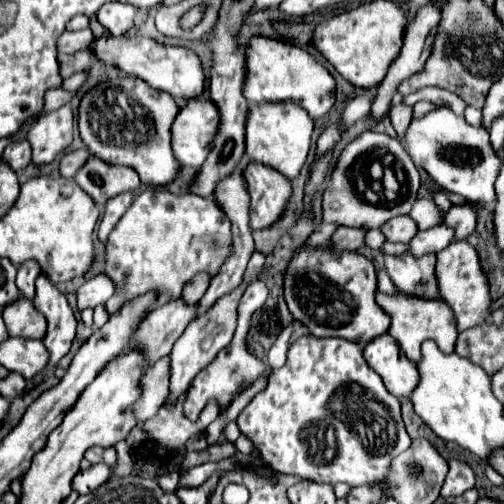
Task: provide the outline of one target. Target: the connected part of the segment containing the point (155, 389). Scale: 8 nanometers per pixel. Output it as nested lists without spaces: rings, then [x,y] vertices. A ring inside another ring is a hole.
[[[165,356],[157,360],[143,380],[143,396],[139,404],[135,404],[135,412],[139,412],[139,424],[145,418],[151,418],[163,400],[169,396],[169,378],[171,378],[171,358]]]

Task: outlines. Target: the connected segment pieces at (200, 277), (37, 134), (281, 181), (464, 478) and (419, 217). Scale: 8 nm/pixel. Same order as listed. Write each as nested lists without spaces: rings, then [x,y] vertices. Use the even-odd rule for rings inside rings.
[[[201,272],[195,275],[190,282],[183,288],[181,297],[186,304],[194,304],[198,302],[206,292],[211,277],[207,272]]]
[[[65,104],[53,112],[41,114],[27,134],[33,148],[33,162],[45,164],[55,160],[69,144],[73,136],[73,108]]]
[[[261,162],[247,164],[247,188],[251,192],[251,228],[265,230],[283,218],[291,200],[291,180]]]
[[[451,458],[447,464],[449,464],[449,472],[447,472],[445,484],[441,488],[443,498],[461,496],[463,492],[467,492],[469,488],[475,486],[475,474],[473,474],[473,470],[469,468],[467,462]]]
[[[431,198],[417,200],[409,216],[411,216],[411,218],[417,222],[419,230],[427,230],[427,228],[431,228],[431,226],[441,224],[439,210],[437,210],[437,206],[435,206],[435,202],[433,202]]]

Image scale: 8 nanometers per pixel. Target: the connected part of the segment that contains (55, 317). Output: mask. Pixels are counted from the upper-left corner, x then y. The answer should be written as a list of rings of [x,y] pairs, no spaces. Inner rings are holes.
[[[43,272],[35,280],[33,302],[39,306],[39,312],[43,312],[49,324],[43,344],[47,344],[51,352],[51,364],[47,364],[47,370],[51,370],[69,352],[77,330],[77,318],[67,302],[67,296]]]

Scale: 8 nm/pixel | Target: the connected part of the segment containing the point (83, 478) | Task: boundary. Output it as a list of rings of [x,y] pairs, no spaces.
[[[95,464],[95,466],[91,466],[91,468],[87,468],[87,470],[81,470],[81,472],[77,472],[75,474],[75,478],[71,480],[71,490],[75,490],[75,492],[79,492],[79,496],[81,494],[89,494],[89,492],[93,492],[93,490],[97,490],[113,472],[111,472],[111,468],[115,468],[115,466],[107,466],[107,464]]]

